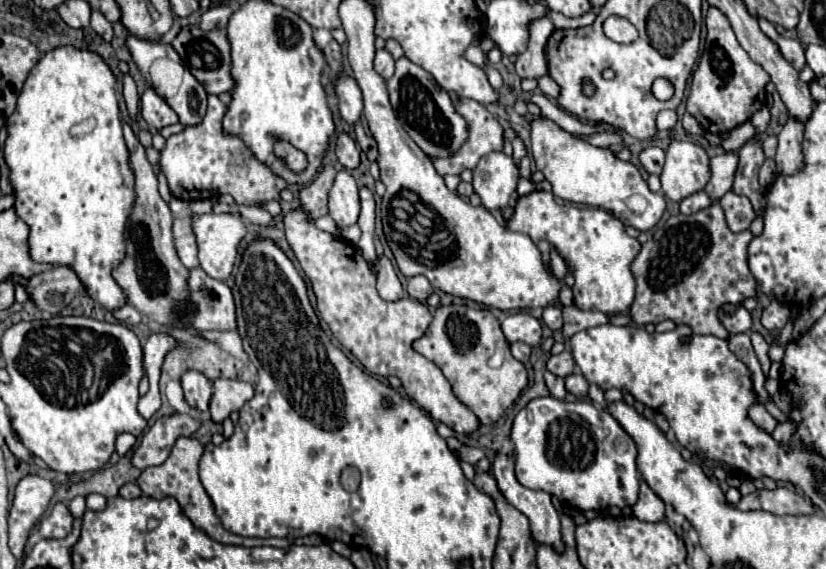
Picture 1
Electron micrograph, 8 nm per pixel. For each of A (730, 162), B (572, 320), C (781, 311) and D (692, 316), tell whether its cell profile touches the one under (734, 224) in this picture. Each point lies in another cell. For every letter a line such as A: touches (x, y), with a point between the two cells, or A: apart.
A: touches (724, 194)
B: apart
C: apart
D: touches (726, 221)

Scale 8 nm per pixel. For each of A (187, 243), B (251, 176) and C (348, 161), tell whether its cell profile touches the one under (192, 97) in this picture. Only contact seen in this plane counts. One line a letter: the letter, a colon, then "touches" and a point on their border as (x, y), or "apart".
A: apart
B: touches (203, 116)
C: apart

